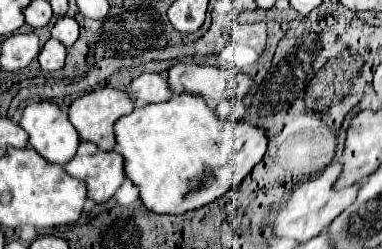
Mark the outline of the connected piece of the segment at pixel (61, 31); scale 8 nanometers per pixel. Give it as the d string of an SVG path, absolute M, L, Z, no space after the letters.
M61 16L57 18L55 26L51 28L51 36L61 40L67 48L75 44L75 40L79 38L79 24L75 18L69 18L69 16Z

